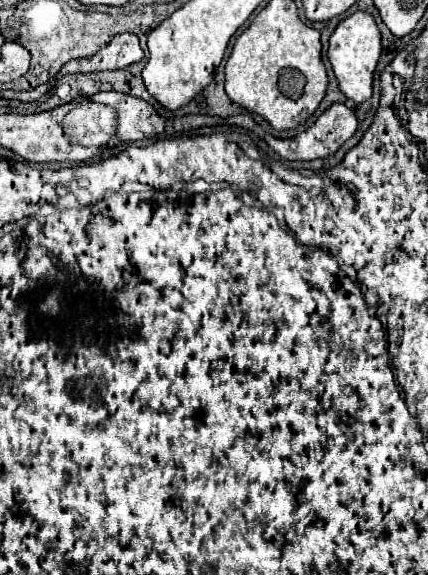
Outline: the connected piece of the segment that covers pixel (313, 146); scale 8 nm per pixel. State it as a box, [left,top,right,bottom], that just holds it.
[264,104,358,160]

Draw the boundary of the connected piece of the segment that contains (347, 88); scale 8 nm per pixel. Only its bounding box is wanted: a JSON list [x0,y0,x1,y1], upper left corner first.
[328,12,382,104]

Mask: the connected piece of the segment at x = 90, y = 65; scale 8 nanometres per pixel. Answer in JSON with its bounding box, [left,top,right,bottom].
[62,32,144,74]

